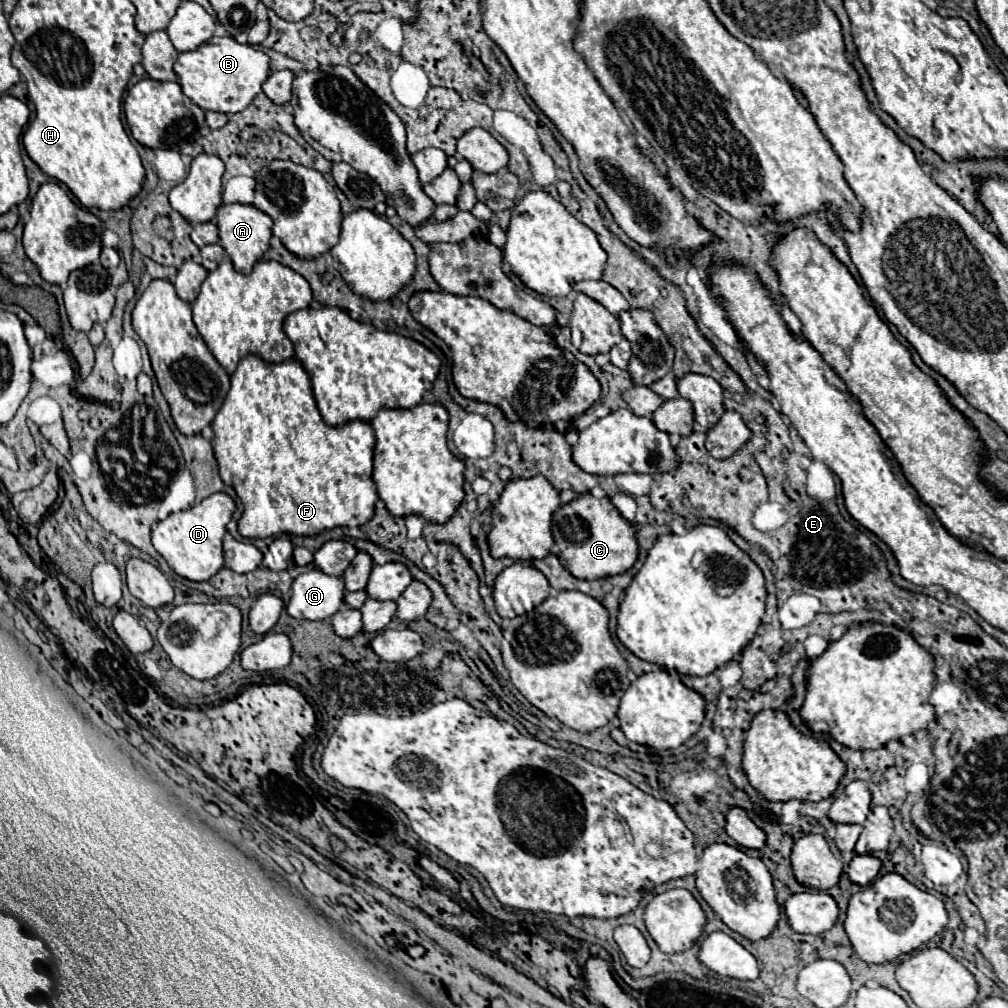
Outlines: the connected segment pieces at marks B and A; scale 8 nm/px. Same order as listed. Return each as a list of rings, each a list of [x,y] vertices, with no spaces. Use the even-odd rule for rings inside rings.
[[[212,36],[196,50],[180,52],[174,64],[174,72],[178,76],[182,92],[202,110],[234,114],[244,110],[254,100],[254,96],[262,92],[262,82],[270,74],[268,60],[270,58],[262,50],[238,44],[230,36]]]
[[[222,204],[218,208],[218,214],[216,214],[216,224],[218,224],[218,230],[220,230],[222,248],[230,256],[236,272],[250,274],[252,266],[262,258],[262,254],[270,246],[272,218],[252,204]]]

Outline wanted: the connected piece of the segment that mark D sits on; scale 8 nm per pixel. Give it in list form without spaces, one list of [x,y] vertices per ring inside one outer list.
[[[216,492],[204,498],[200,504],[182,512],[174,512],[166,520],[158,522],[152,528],[152,544],[178,576],[194,582],[206,582],[224,566],[222,540],[234,510],[234,500],[228,494]]]

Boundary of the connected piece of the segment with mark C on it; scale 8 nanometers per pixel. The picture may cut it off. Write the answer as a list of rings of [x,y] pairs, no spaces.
[[[582,494],[568,504],[562,504],[552,516],[552,536],[558,556],[570,574],[582,580],[596,580],[624,574],[638,558],[638,542],[632,524],[620,516],[608,496],[596,498]]]

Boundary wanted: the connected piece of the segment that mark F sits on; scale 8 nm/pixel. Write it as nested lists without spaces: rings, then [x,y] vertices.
[[[256,354],[244,356],[230,376],[230,390],[212,422],[212,430],[220,478],[236,490],[244,504],[244,514],[238,522],[238,532],[244,538],[268,538],[274,534],[314,536],[336,526],[362,526],[372,518],[378,500],[372,482],[374,430],[362,420],[328,426],[316,408],[310,376],[296,358],[272,364]]]

